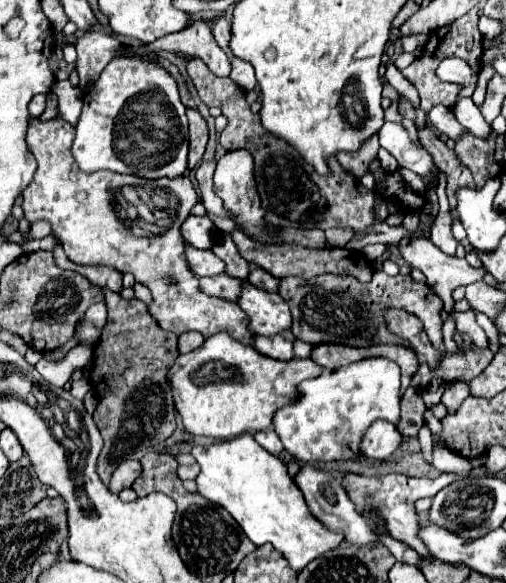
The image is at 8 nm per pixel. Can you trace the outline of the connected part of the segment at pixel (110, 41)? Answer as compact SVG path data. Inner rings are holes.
M90 30L80 36L66 36L62 46L72 44L78 52L76 60L76 72L80 76L80 88L88 88L98 80L100 72L106 68L106 64L116 56L116 50L120 48L120 42L114 36L108 36L104 32Z

